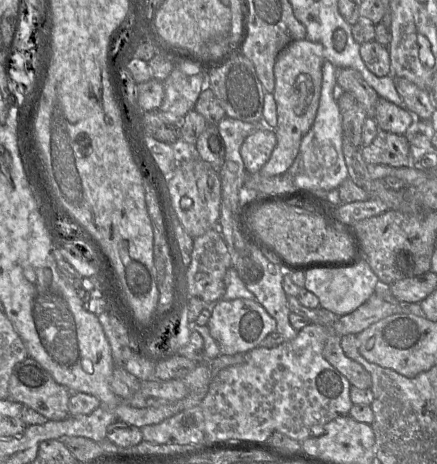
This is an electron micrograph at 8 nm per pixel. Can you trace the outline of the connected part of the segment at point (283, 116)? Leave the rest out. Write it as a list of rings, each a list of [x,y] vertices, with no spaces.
[[[307,39],[289,43],[278,54],[274,65],[275,88],[272,92],[277,106],[278,123],[274,132],[277,143],[269,160],[258,172],[261,176],[276,176],[286,173],[298,155],[300,143],[310,130],[317,109],[322,87],[324,47],[319,42]]]

